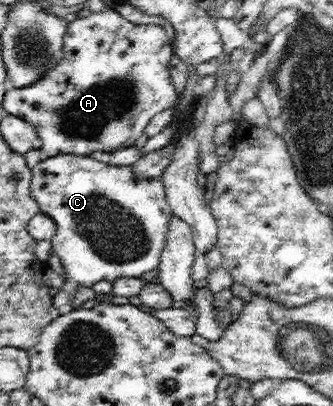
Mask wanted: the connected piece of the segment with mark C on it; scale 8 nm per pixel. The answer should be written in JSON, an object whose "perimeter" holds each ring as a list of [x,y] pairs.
{"perimeter":[[[60,155],[53,159],[43,158],[43,160],[33,168],[31,192],[33,192],[34,198],[38,201],[41,210],[46,214],[49,214],[57,224],[57,233],[54,235],[51,243],[53,244],[52,250],[54,251],[54,254],[60,257],[64,272],[64,282],[59,286],[59,293],[54,296],[53,306],[59,309],[60,315],[65,315],[69,311],[72,298],[76,292],[78,292],[78,288],[92,288],[92,286],[98,284],[100,280],[108,280],[113,283],[118,279],[133,279],[134,277],[142,278],[146,272],[152,272],[152,270],[159,268],[170,215],[173,213],[166,196],[166,181],[164,181],[164,178],[156,176],[152,179],[140,178],[136,172],[134,172],[133,164],[115,165],[111,162],[104,163],[91,158],[89,155]]]}

